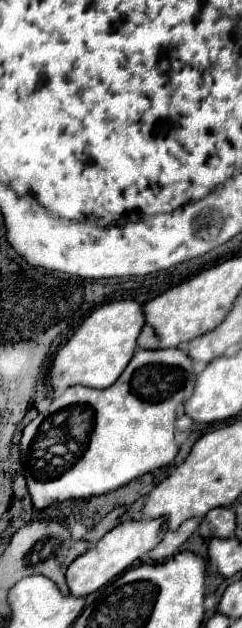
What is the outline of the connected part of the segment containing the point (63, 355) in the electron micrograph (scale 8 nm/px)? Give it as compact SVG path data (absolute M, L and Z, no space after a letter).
M113 301L97 307L83 325L75 329L65 345L61 345L51 361L49 381L55 393L65 391L71 385L87 385L91 389L107 389L123 373L135 353L135 341L143 327L143 311L135 301Z

